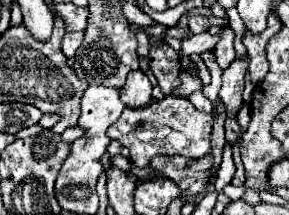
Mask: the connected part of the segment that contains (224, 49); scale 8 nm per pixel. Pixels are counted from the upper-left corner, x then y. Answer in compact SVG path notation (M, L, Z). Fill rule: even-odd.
M222 26L220 28L220 40L214 48L214 54L216 54L216 62L218 66L224 70L234 58L236 58L236 52L234 52L234 30L230 26Z

